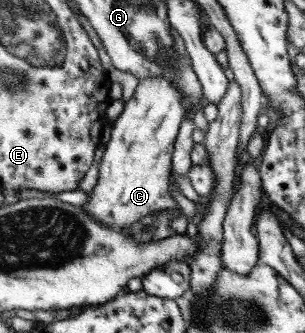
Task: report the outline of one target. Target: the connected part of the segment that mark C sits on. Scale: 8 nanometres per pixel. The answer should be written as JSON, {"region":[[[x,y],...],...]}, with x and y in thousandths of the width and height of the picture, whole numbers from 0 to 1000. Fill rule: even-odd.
{"region":[[[485,231],[459,243],[436,291],[413,309],[407,336],[364,366],[364,414],[344,438],[344,459],[325,492],[325,535],[292,580],[292,604],[272,619],[292,646],[321,667],[367,679],[374,691],[439,688],[475,658],[534,625],[584,625],[584,607],[557,586],[564,550],[567,465],[593,378],[623,342],[610,294],[551,240],[528,231]]]}

